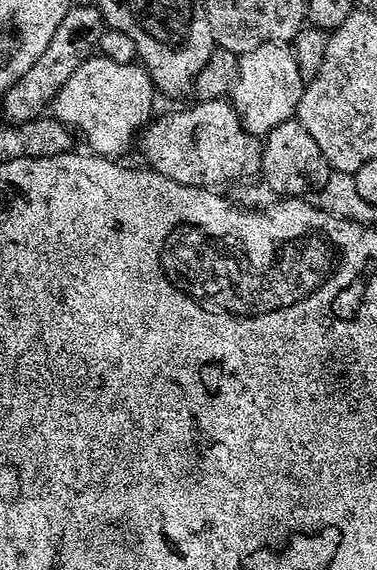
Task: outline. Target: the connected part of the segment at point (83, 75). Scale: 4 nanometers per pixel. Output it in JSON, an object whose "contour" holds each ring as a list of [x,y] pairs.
{"contour":[[[96,53],[91,59],[85,59],[82,65],[78,65],[78,69],[70,73],[66,85],[58,89],[58,93],[52,99],[50,115],[60,123],[65,123],[79,138],[81,135],[88,142],[87,150],[91,154],[124,157],[120,155],[126,154],[131,147],[133,150],[134,140],[153,118],[152,95],[154,96],[152,76],[139,62],[118,65],[118,61],[110,61],[105,55]]]}

